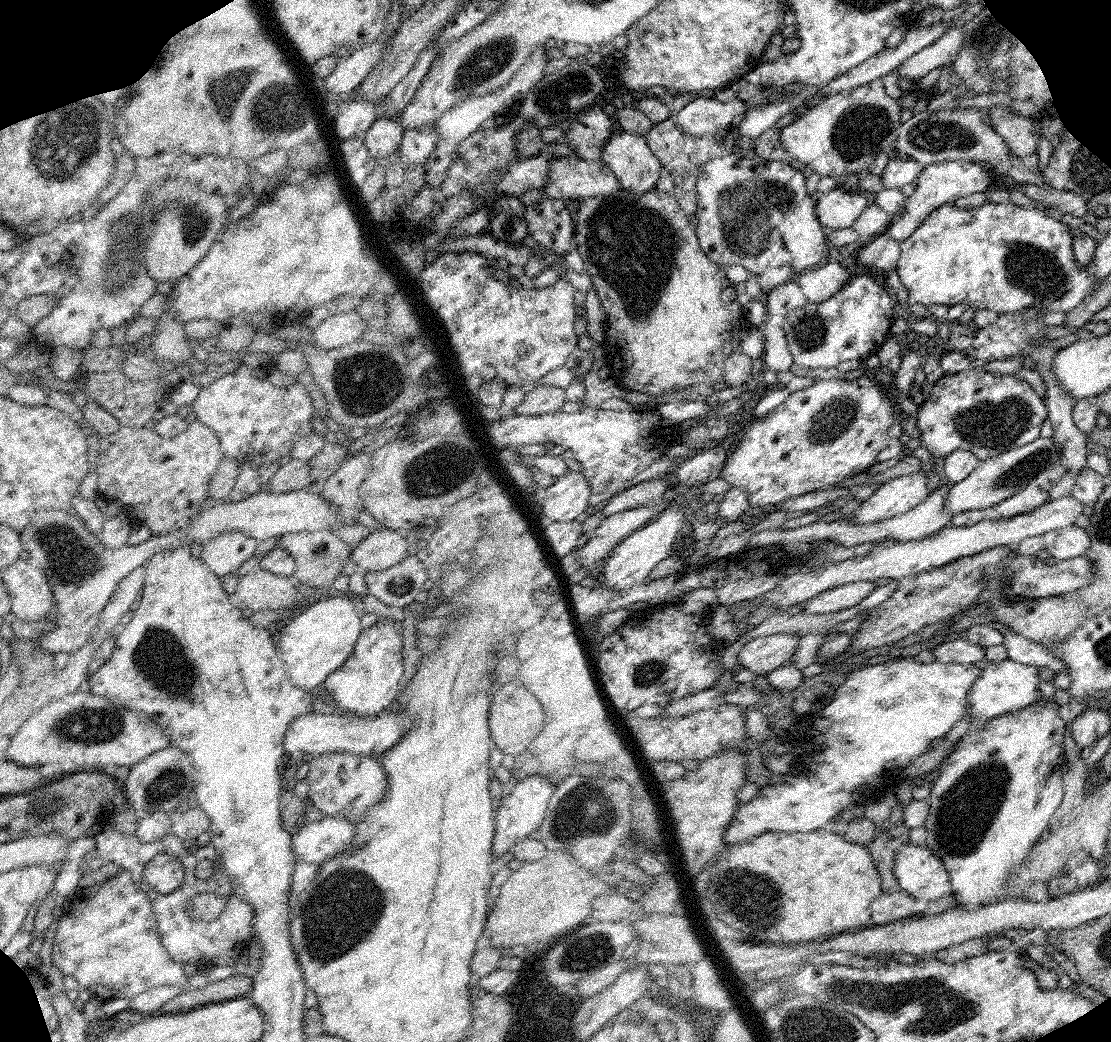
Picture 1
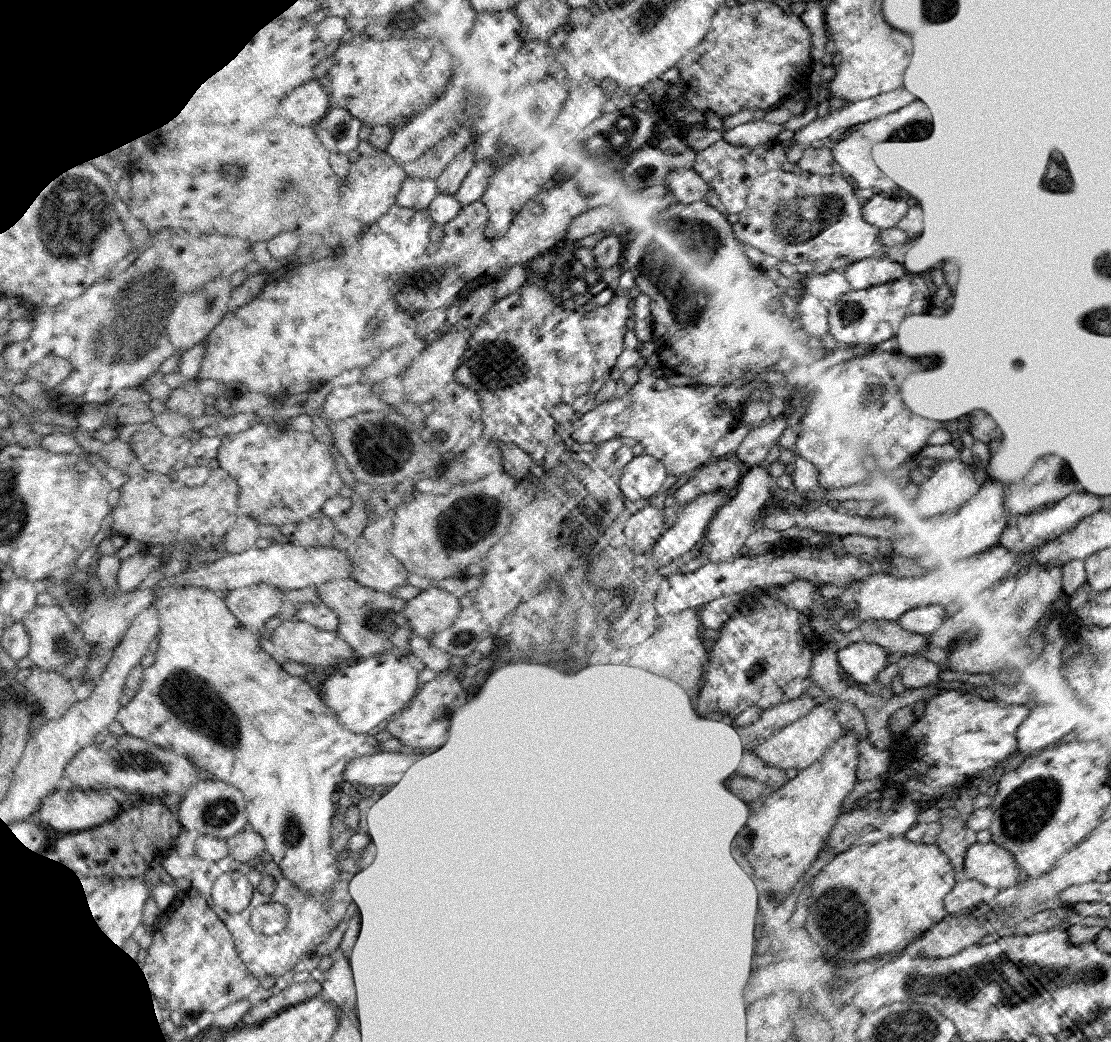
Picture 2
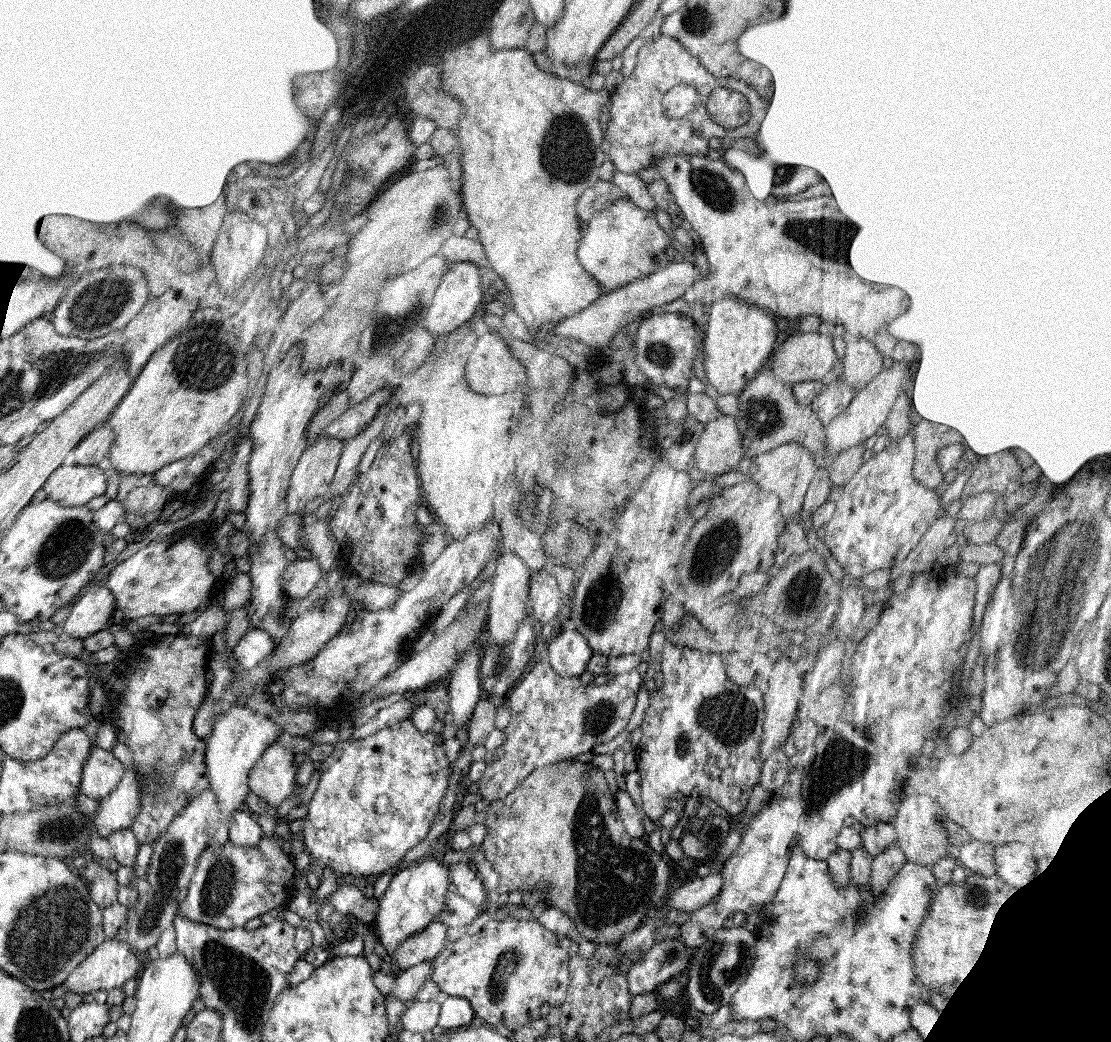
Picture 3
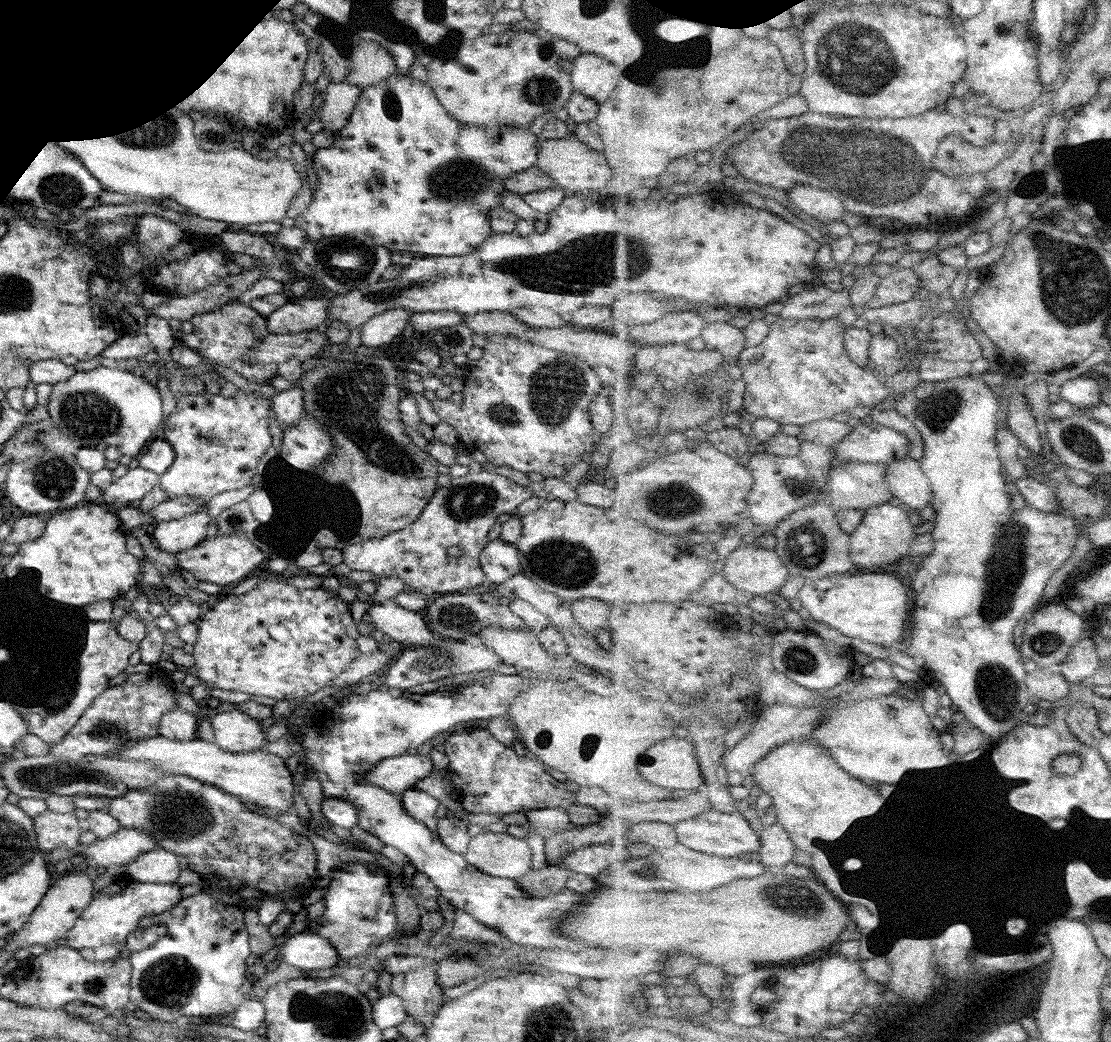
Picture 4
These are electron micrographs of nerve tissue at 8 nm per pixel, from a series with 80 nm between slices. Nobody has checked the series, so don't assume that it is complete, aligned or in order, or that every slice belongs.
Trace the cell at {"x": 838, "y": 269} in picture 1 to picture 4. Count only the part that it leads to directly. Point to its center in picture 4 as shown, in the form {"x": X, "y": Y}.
{"x": 175, "y": 536}

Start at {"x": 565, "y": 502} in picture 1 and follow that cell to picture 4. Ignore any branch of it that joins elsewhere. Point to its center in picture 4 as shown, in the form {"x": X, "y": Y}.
{"x": 497, "y": 559}

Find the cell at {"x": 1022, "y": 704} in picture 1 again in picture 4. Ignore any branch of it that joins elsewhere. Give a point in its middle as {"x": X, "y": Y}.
{"x": 307, "y": 952}

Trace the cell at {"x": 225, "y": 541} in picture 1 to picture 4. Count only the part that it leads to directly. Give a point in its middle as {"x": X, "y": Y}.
{"x": 906, "y": 478}

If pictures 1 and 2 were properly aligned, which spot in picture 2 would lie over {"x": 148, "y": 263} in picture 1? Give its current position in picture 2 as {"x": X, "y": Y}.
{"x": 165, "y": 327}

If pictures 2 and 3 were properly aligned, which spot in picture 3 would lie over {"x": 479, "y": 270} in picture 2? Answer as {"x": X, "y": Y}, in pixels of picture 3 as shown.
{"x": 789, "y": 799}

